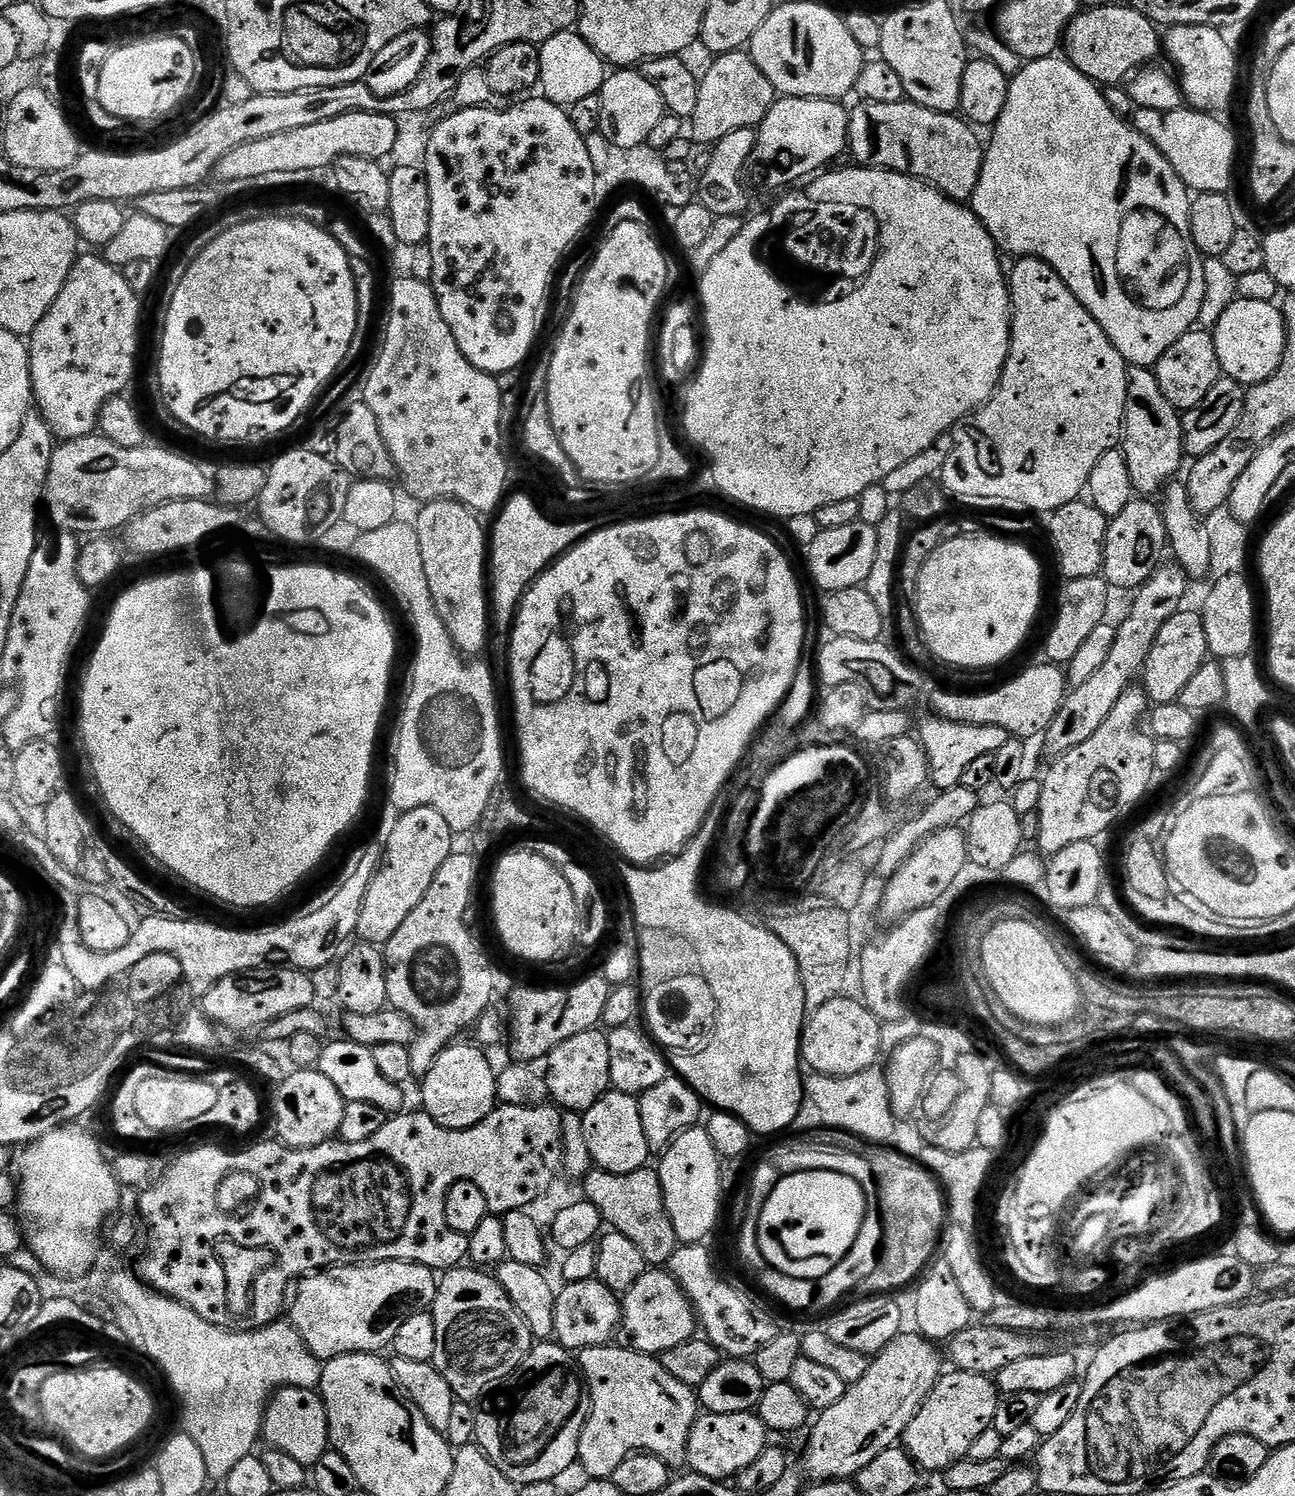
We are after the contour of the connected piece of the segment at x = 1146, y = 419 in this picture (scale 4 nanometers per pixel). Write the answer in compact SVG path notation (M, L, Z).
M1129 367L1122 451L1129 467L1130 482L1141 497L1155 497L1155 492L1156 495L1163 493L1177 479L1176 471L1186 460L1181 417L1181 413L1166 402L1166 394L1162 394L1162 386L1158 386L1152 368Z

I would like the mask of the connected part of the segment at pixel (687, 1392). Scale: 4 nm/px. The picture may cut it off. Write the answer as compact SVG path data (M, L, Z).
M631 1347L586 1348L579 1353L578 1367L586 1385L588 1421L584 1424L582 1438L578 1442L579 1467L584 1467L584 1476L603 1480L610 1478L618 1466L633 1452L649 1452L662 1458L670 1466L683 1465L686 1460L686 1446L690 1430L698 1415L698 1396L678 1378L666 1374L659 1359L647 1352L634 1352Z

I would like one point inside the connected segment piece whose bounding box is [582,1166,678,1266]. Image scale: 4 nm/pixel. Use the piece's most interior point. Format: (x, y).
(633, 1204)

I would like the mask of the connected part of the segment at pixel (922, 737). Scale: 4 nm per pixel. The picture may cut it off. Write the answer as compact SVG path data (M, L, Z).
M928 714L920 724L918 739L920 745L926 750L928 759L928 778L933 789L945 792L960 784L962 772L973 761L987 755L993 755L1002 746L1006 746L1009 739L1008 732L998 726L989 724L959 724L943 720L941 716Z

